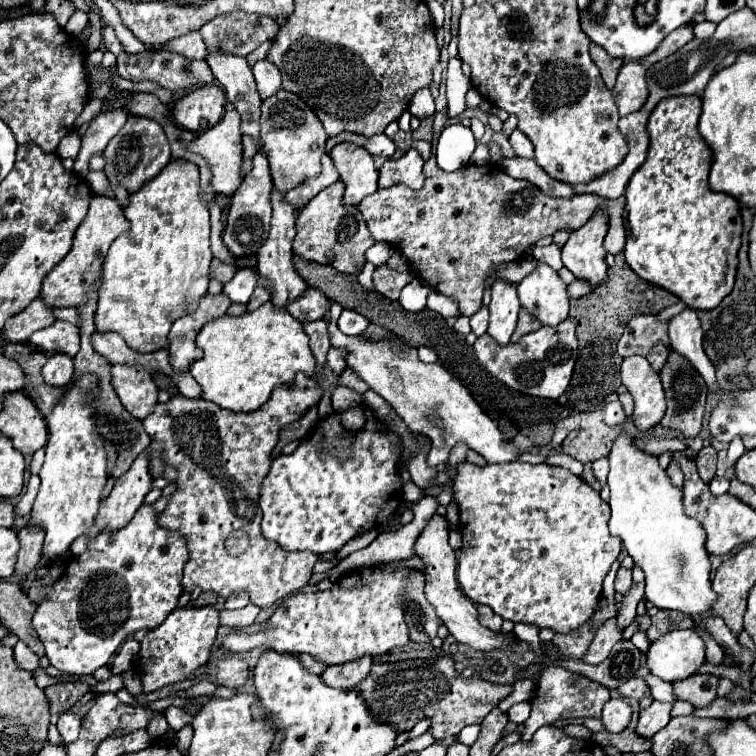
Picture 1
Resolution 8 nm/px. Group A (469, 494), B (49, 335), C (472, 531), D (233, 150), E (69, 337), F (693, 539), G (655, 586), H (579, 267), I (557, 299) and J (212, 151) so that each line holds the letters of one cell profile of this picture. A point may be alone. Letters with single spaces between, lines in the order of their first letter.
A C
B E
D J
F G
H
I

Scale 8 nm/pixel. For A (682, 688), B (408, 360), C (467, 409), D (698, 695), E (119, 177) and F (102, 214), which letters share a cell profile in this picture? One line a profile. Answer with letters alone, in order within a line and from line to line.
A D
B C
E
F

